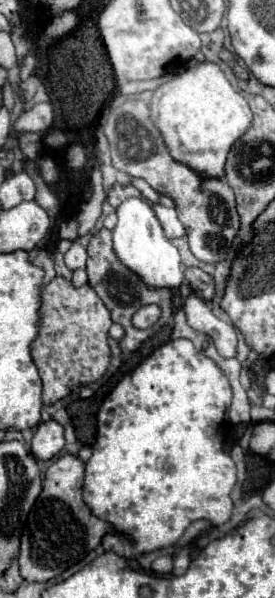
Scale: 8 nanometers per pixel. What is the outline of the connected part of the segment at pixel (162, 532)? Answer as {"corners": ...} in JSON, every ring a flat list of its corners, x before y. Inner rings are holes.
{"corners":[[172,339,172,341,166,341,166,343,164,343,162,347,158,347,158,349,156,349,142,365,138,365,130,375,126,375,126,377,116,385,116,389,104,399,104,403,102,403,102,407,98,409,98,415,96,415,96,419,98,419,98,437,96,437,96,445,94,445,92,457,90,457,88,463,86,463,82,495,84,495,84,503,90,507,90,511,92,511,98,519,104,519,106,523,110,523,112,529,114,529,112,533,104,535,104,539,102,539,102,547,104,547,106,551,112,551,112,553,116,553,116,555,120,555,120,557,138,557,138,555,142,555,142,553,150,553,150,551,158,551,158,549,170,549,170,547,184,535,184,531,188,529,190,523,194,523,194,521,198,521,198,519,208,519,208,521,212,521,214,525,222,525,222,523,226,523,226,521,230,519,230,515,232,515,232,499,230,499,230,491,232,491,234,485,236,485,236,465,234,465,234,461,230,459,230,455,222,449,222,437,220,437,220,432,223,432,223,426,234,426,231,425,230,422,224,421,224,419,226,419,226,413,228,413,228,409,230,409,230,401,232,401,232,387,230,387,228,377,222,373,222,369,220,369,212,359,208,359,202,351,198,351,188,339]]}

